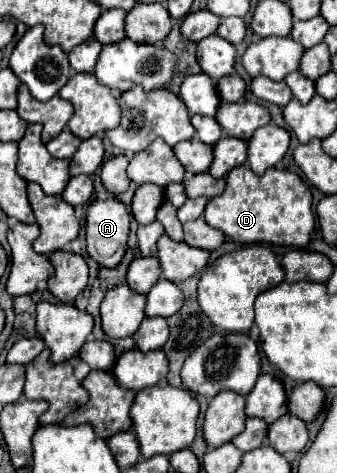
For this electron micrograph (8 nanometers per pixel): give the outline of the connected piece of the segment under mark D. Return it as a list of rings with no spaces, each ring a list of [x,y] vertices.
[[[248,164],[228,172],[226,190],[208,200],[204,220],[238,244],[278,244],[290,248],[306,248],[316,228],[312,194],[300,176],[278,168],[258,176]]]

